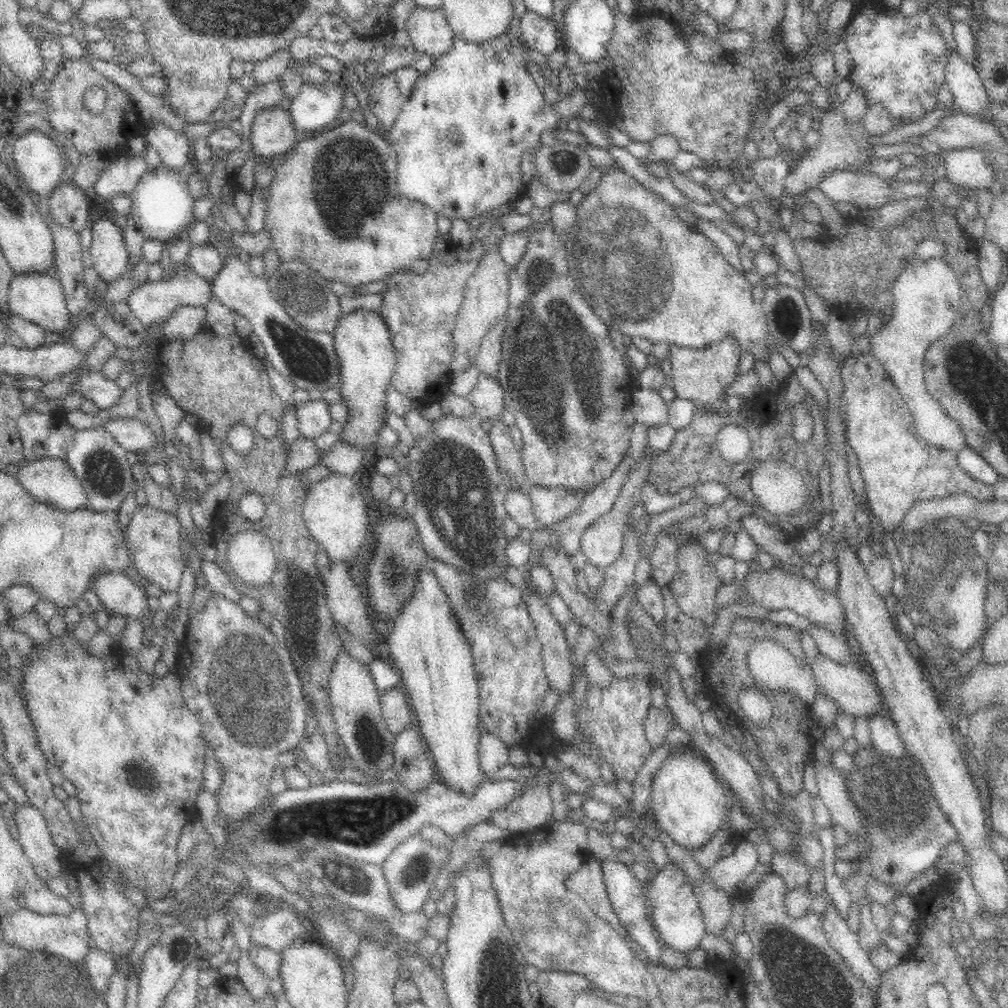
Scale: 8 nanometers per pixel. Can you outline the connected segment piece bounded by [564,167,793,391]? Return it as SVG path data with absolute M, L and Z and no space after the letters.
M612 167L607 173L602 174L600 184L595 191L583 198L583 201L577 206L577 225L564 234L564 245L567 248L567 257L569 265L574 274L575 283L579 286L580 293L584 296L586 303L592 308L592 311L609 328L616 329L621 335L629 337L640 337L646 339L650 344L665 344L669 346L678 346L690 350L701 350L707 348L714 342L721 342L724 338L734 338L740 349L744 352L750 352L755 359L766 362L778 381L780 388L784 391L789 384L789 378L793 375L793 370L788 362L784 360L783 355L777 352L776 346L772 346L774 352L772 356L768 355L770 345L778 343L769 334L766 318L762 311L761 304L756 304L752 297L753 287L746 280L745 276L738 274L730 264L722 257L722 253L707 237L698 232L690 224L684 224L677 213L677 208L672 206L665 198L659 197L652 190L643 187L637 180L628 176L618 167Z

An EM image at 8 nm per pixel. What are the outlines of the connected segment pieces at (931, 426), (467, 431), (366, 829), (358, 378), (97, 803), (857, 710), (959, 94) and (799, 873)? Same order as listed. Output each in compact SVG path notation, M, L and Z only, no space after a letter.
M915 256L896 279L892 313L878 331L866 336L870 338L867 354L870 354L890 377L908 407L920 438L932 450L950 451L956 456L963 448L969 448L966 435L960 429L960 424L944 413L943 406L932 398L925 387L928 350L932 344L949 334L960 310L961 291L958 276L951 267L952 265L941 257L934 256L923 260Z
M484 371L480 372L474 392L466 396L466 400L474 409L472 415L460 417L438 412L432 419L428 418L431 425L429 434L424 438L414 439L412 446L409 447L408 474L416 501L410 517L416 525L418 538L430 561L452 566L459 574L470 577L476 585L500 577L506 578L505 571L507 566L510 566L506 556L506 545L509 540L503 531L503 522L507 517L504 501L508 489L500 480L489 433L482 429L483 423L500 416L503 412L503 394L499 381L484 375Z
M538 774L538 776L536 776L536 778L532 778L532 780L530 780L529 782L512 782L512 780L499 780L499 781L488 781L486 780L486 784L484 784L484 786L482 786L482 788L480 788L480 790L476 790L476 794L474 794L474 796L472 796L472 798L467 798L464 794L461 794L460 792L457 792L456 790L453 790L452 788L449 788L448 786L445 786L443 784L442 781L437 781L437 782L433 782L431 781L430 787L427 790L424 791L419 791L419 792L410 792L408 791L408 789L406 789L404 786L402 786L401 783L399 782L384 782L384 784L373 784L373 785L365 785L365 784L355 784L352 782L333 782L330 784L324 784L324 786L311 786L310 788L308 788L308 790L290 790L286 788L286 792L282 792L282 794L280 795L276 795L276 796L272 796L268 803L265 804L261 809L258 810L258 812L248 816L247 818L244 818L243 820L240 821L234 821L234 822L229 822L228 825L225 828L225 834L226 834L226 840L223 843L223 845L221 847L216 847L214 845L214 849L216 849L216 861L222 861L222 863L235 863L237 864L238 862L231 862L230 859L227 857L227 852L229 851L229 854L231 855L231 857L237 857L237 855L240 853L244 858L245 858L245 862L248 865L252 865L254 866L254 870L256 868L258 868L258 870L260 870L260 872L268 872L268 874L271 874L273 876L273 872L276 869L281 869L282 867L290 867L290 869L296 869L295 868L295 864L296 862L300 862L306 855L310 854L312 851L315 851L316 849L330 849L330 851L334 851L334 853L336 853L336 855L340 855L342 857L348 857L357 861L362 861L362 862L369 862L372 865L376 865L376 866L382 866L383 862L392 854L392 851L398 847L402 842L405 842L408 838L410 838L410 836L416 835L417 833L420 832L420 830L422 830L422 828L426 828L426 826L436 826L436 828L440 828L440 830L442 830L444 833L447 833L450 836L459 836L460 833L464 832L464 830L467 830L469 827L474 827L475 825L478 825L479 823L484 823L485 821L488 821L488 818L490 817L490 814L492 811L494 810L499 810L500 808L505 808L506 804L509 804L518 794L521 794L521 791L523 789L526 789L529 785L535 784L535 783L547 783L548 786L550 786L551 780L549 780L548 778L546 778L546 776L544 776L544 778L542 778L542 776L540 776L540 774Z
M358 308L343 316L333 336L336 355L342 363L339 391L342 393L343 402L350 411L350 422L345 424L346 430L341 440L366 448L366 454L369 455L367 465L370 467L377 457L373 448L374 442L386 418L384 396L386 396L388 382L391 382L392 373L396 369L397 359L392 334L380 312Z
M67 626L67 628L66 628L66 634L65 634L65 635L64 635L64 636L63 636L63 638L62 638L62 640L57 640L57 639L56 639L56 638L52 638L52 640L51 640L51 641L50 641L50 644L49 644L49 645L48 645L48 646L47 646L47 647L42 647L42 648L37 648L37 646L35 646L35 647L36 647L36 650L34 650L34 652L33 652L33 653L32 653L32 654L31 654L31 661L30 661L30 662L24 662L24 668L23 668L23 670L25 670L25 671L24 671L24 672L23 672L23 693L22 693L22 694L21 694L21 697L22 697L22 698L23 698L23 700L25 700L25 706L27 706L27 710L29 710L29 717L30 717L30 718L31 718L31 721L32 721L32 724L33 724L33 727L34 727L34 728L35 728L35 732L36 732L36 733L37 733L37 740L38 740L38 741L39 741L39 748L40 748L40 749L41 749L41 752L42 752L42 753L43 753L43 756L44 756L44 759L45 759L45 760L46 760L46 761L47 761L47 763L48 763L48 764L53 764L53 765L55 765L55 766L56 766L56 767L57 767L57 768L58 768L58 769L60 769L60 772L61 772L61 773L62 773L62 777L63 777L63 778L64 778L64 779L65 779L65 780L68 780L68 781L69 781L69 782L70 782L70 783L71 783L71 784L72 784L72 785L73 785L73 786L74 786L74 787L75 787L75 790L76 790L76 793L77 793L77 796L76 796L76 798L77 798L77 800L78 800L78 801L79 801L79 802L80 802L80 810L81 810L81 814L82 814L82 817L81 817L81 820L82 820L82 823L83 823L83 825L84 825L84 826L86 826L86 829L87 829L87 830L88 830L88 833L89 833L89 834L90 834L90 835L91 835L91 836L92 836L92 839L93 839L93 840L94 840L94 843L96 843L96 847L98 847L98 854L99 854L99 855L102 855L102 859L104 859L104 863L108 863L108 865L112 865L112 867L116 867L116 869L118 869L118 873L122 873L122 877L124 877L124 880L126 880L126 882L127 882L127 883L128 883L128 884L129 884L129 885L130 885L130 886L133 886L133 887L134 887L134 888L136 888L136 890L140 890L140 892L142 892L142 893L143 893L143 894L144 894L144 896L145 896L145 897L146 897L146 898L147 898L147 900L154 900L154 899L155 899L155 900L162 900L162 899L164 899L164 898L165 898L165 897L166 897L166 896L167 896L167 895L168 895L168 892L169 892L169 891L170 891L170 888L171 888L171 884L172 884L172 882L173 882L173 878L174 878L174 875L175 875L175 874L176 874L176 873L177 873L177 870L178 870L178 867L179 867L179 866L180 866L180 862L179 862L179 854L178 854L178 851L177 851L177 848L178 848L178 845L179 845L179 841L180 841L180 838L182 838L182 834L183 834L183 832L184 832L184 828L186 828L186 827L187 827L187 826L188 826L188 822L190 822L190 814L192 814L192 818L194 818L194 814L196 814L196 810L194 810L194 808L196 808L196 807L197 807L197 801L198 801L198 798L199 798L199 795L200 795L200 793L201 793L201 791L202 791L202 790L203 790L203 788L204 788L204 770L205 770L205 764L206 764L206 762L205 762L205 748L204 748L204 747L205 747L205 745L206 745L206 744L205 744L205 740L204 740L204 737L203 737L203 734L202 734L202 731L201 731L201 724L200 724L200 723L199 723L199 720L198 720L198 719L197 719L197 718L196 718L196 716L194 716L194 713L193 713L193 712L192 712L192 711L191 711L191 710L190 710L190 709L189 709L189 708L188 708L188 707L187 707L187 706L186 706L186 705L185 705L185 702L184 702L184 699L183 699L183 694L182 694L182 689L181 689L181 680L180 680L180 679L178 679L178 678L177 678L177 677L176 677L176 676L175 676L175 675L172 675L172 673L168 673L168 674L167 674L167 675L166 675L166 676L164 676L164 677L162 677L162 678L159 678L159 679L158 679L158 680L157 680L157 681L154 681L154 680L151 680L151 679L149 679L149 678L148 678L148 679L147 679L147 675L146 675L146 674L144 674L144 672L142 672L142 671L140 671L140 667L139 667L139 666L138 666L138 661L136 661L136 658L135 658L135 655L127 655L127 654L126 654L126 653L125 653L125 652L124 652L124 651L122 651L122 650L118 650L118 651L116 651L116 652L112 652L112 653L110 653L110 656L107 656L107 657L106 657L106 658L103 658L103 659L98 659L98 658L96 658L96 657L92 657L92 654L90 654L90 653L88 653L88 649L87 649L87 646L86 646L86 645L85 645L85 644L78 644L78 643L74 643L74 641L72 641L72 639L70 639L70 637L66 637L66 635L67 635L67 630L68 630L68 629L69 629L69 628L70 628L70 626Z
M823 652L818 653L812 665L812 679L814 679L814 688L816 695L822 695L826 699L834 702L836 706L842 709L850 716L868 716L882 713L885 711L884 704L880 701L877 684L874 681L870 670L863 670L853 662L836 662L828 658Z
M946 48L946 66L944 66L945 85L949 87L953 102L957 103L959 110L965 115L980 114L988 108L988 93L979 78L975 63L968 62L956 50Z
M790 853L774 855L768 865L771 866L772 873L780 875L784 879L787 892L807 887L810 878L808 867L794 855L790 855Z

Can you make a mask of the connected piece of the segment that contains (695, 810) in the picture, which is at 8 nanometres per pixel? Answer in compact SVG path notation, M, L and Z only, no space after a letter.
M691 747L677 748L668 755L654 776L648 814L675 844L693 851L704 846L725 826L730 804L726 787L716 778L702 753Z

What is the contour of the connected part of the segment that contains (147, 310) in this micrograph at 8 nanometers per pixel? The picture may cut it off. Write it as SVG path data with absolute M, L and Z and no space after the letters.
M186 269L179 276L170 276L166 282L156 281L152 283L148 281L148 284L144 287L133 290L125 304L131 314L140 321L140 324L148 329L152 325L160 324L168 319L178 306L204 307L208 303L209 295L211 294L211 286L210 283L203 280L190 269Z

